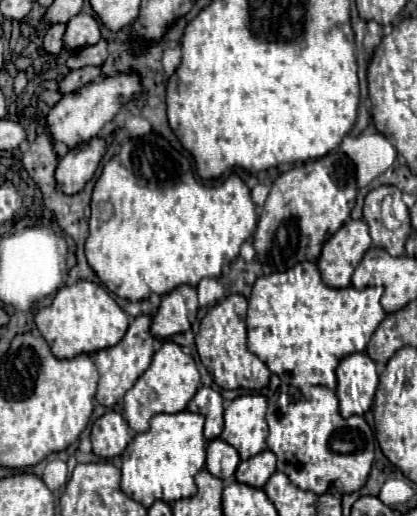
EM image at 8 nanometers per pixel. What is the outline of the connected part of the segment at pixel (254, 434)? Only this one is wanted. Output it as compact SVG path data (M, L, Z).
M259 393L239 395L225 409L225 429L221 439L239 451L245 461L267 449L267 401Z

